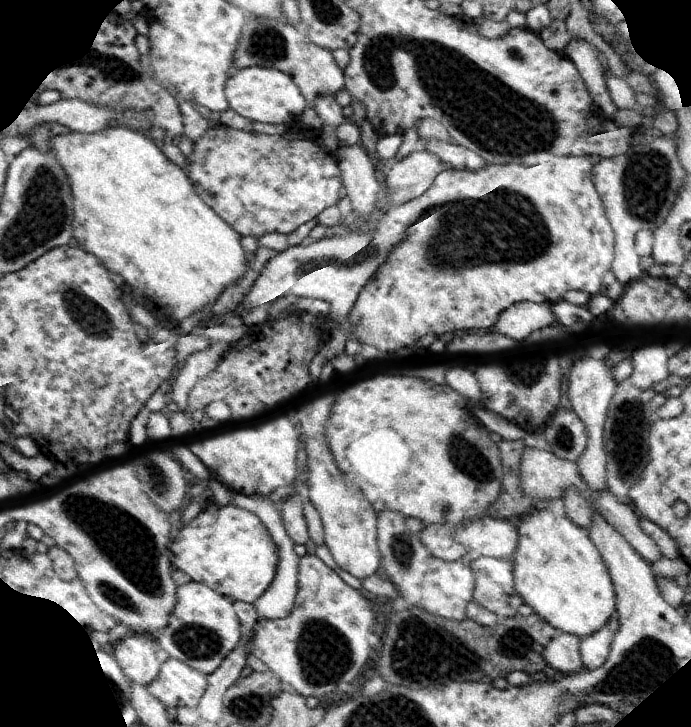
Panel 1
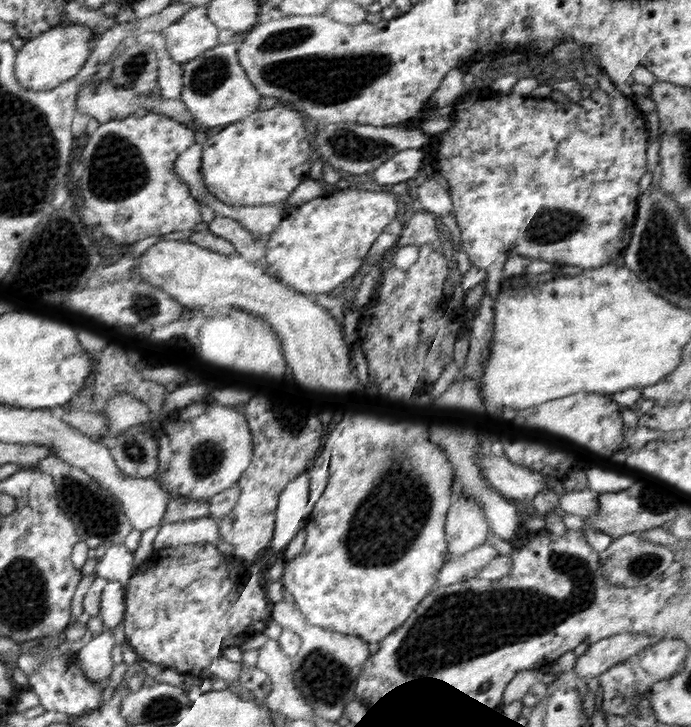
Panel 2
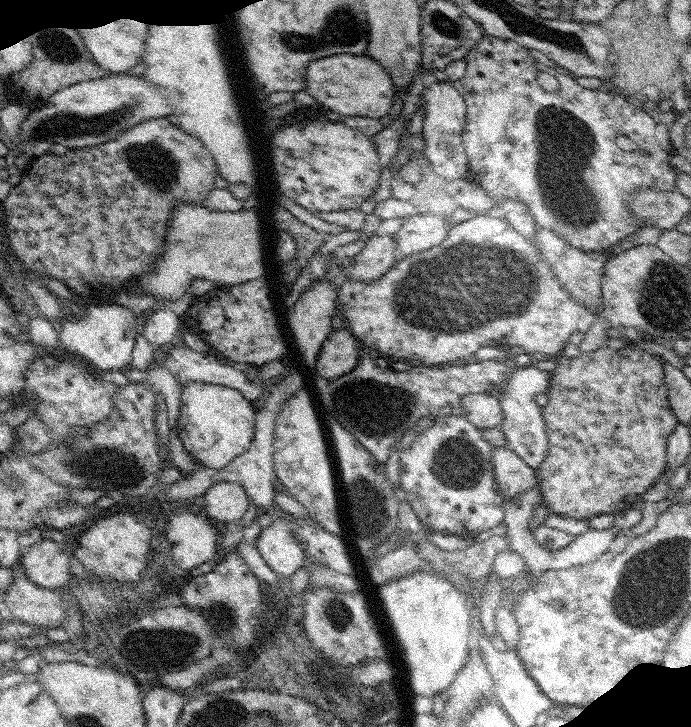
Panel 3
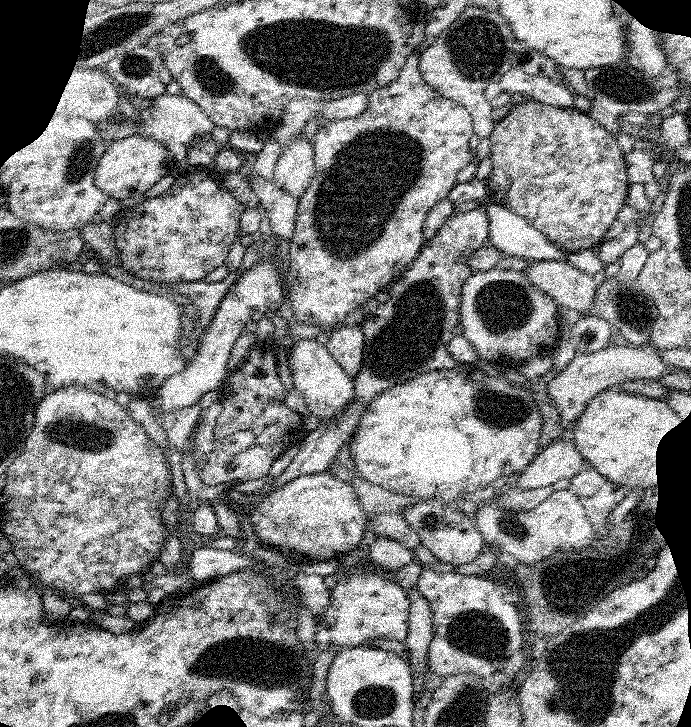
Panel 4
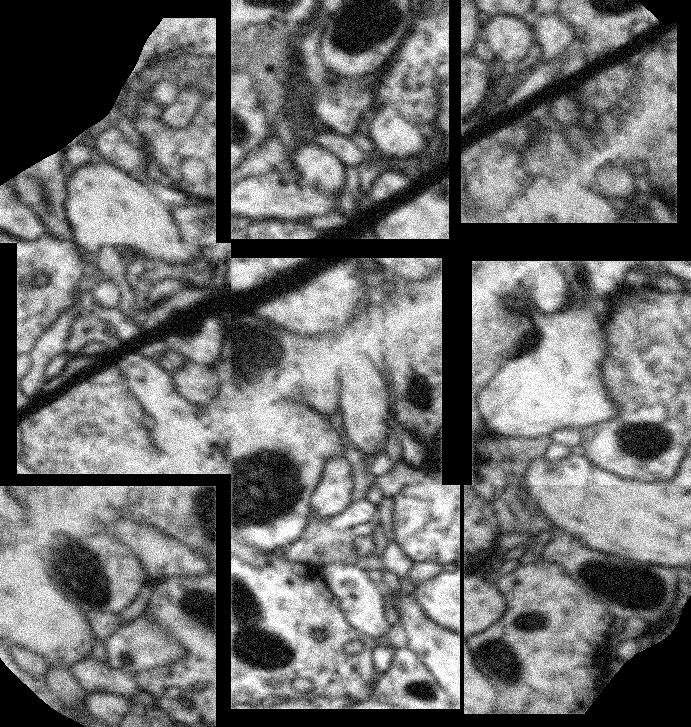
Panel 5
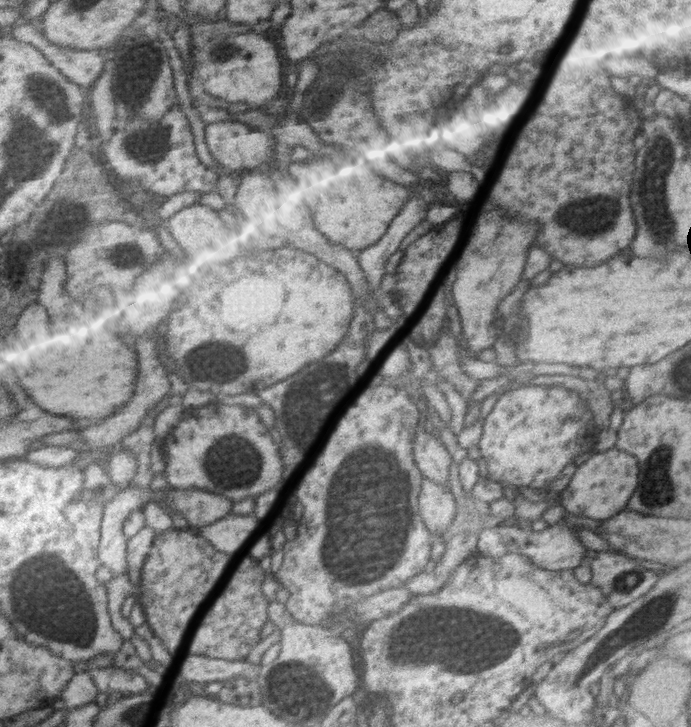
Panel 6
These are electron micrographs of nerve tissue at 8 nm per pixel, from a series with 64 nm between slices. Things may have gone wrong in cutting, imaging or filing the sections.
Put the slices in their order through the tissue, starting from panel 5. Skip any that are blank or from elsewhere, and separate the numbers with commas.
5, 3, 6, 4, 1, 2

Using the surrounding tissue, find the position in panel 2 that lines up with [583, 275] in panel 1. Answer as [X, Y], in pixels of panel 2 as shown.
[306, 569]

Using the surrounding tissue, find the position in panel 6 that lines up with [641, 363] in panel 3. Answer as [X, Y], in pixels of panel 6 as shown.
[241, 644]

